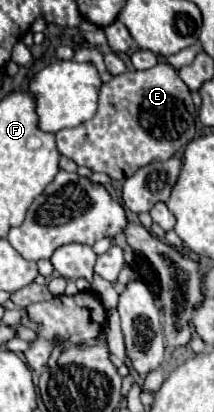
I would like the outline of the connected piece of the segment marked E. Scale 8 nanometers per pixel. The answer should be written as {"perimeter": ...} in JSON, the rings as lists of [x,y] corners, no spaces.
{"perimeter":[[[158,62],[148,70],[128,70],[120,76],[114,76],[110,82],[102,84],[98,94],[98,110],[92,122],[84,122],[76,128],[64,128],[56,132],[56,146],[58,152],[72,158],[78,166],[86,166],[92,172],[104,172],[112,180],[126,180],[138,168],[172,158],[180,146],[184,148],[196,134],[196,108],[190,96],[188,86],[180,80],[178,72],[166,64]]]}

